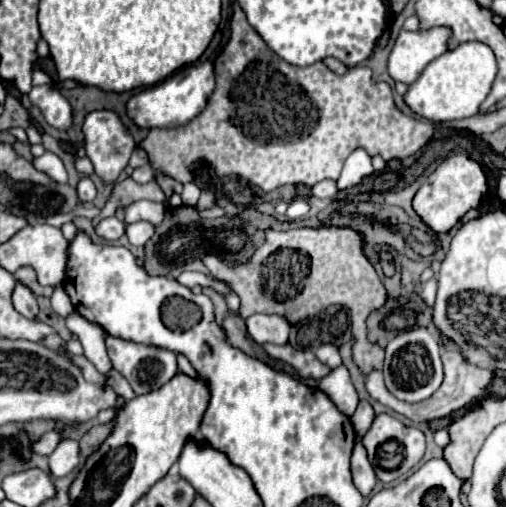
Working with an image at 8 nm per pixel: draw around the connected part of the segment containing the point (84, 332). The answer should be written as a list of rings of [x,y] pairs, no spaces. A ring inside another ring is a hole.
[[[71,312],[71,316],[65,318],[67,328],[81,340],[83,348],[85,348],[85,358],[101,372],[107,374],[113,366],[111,360],[107,356],[107,348],[105,348],[105,330],[99,328],[97,324],[91,324],[89,320],[85,320],[83,316],[79,316],[79,312]]]

